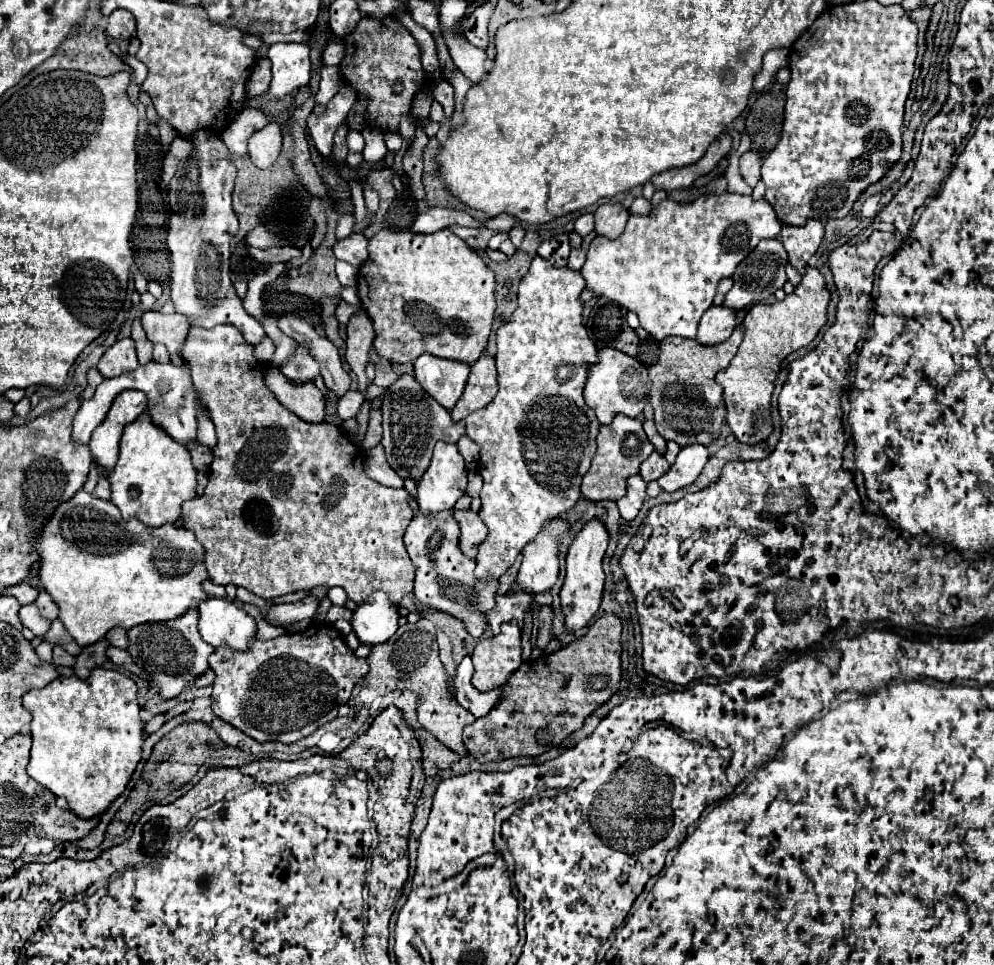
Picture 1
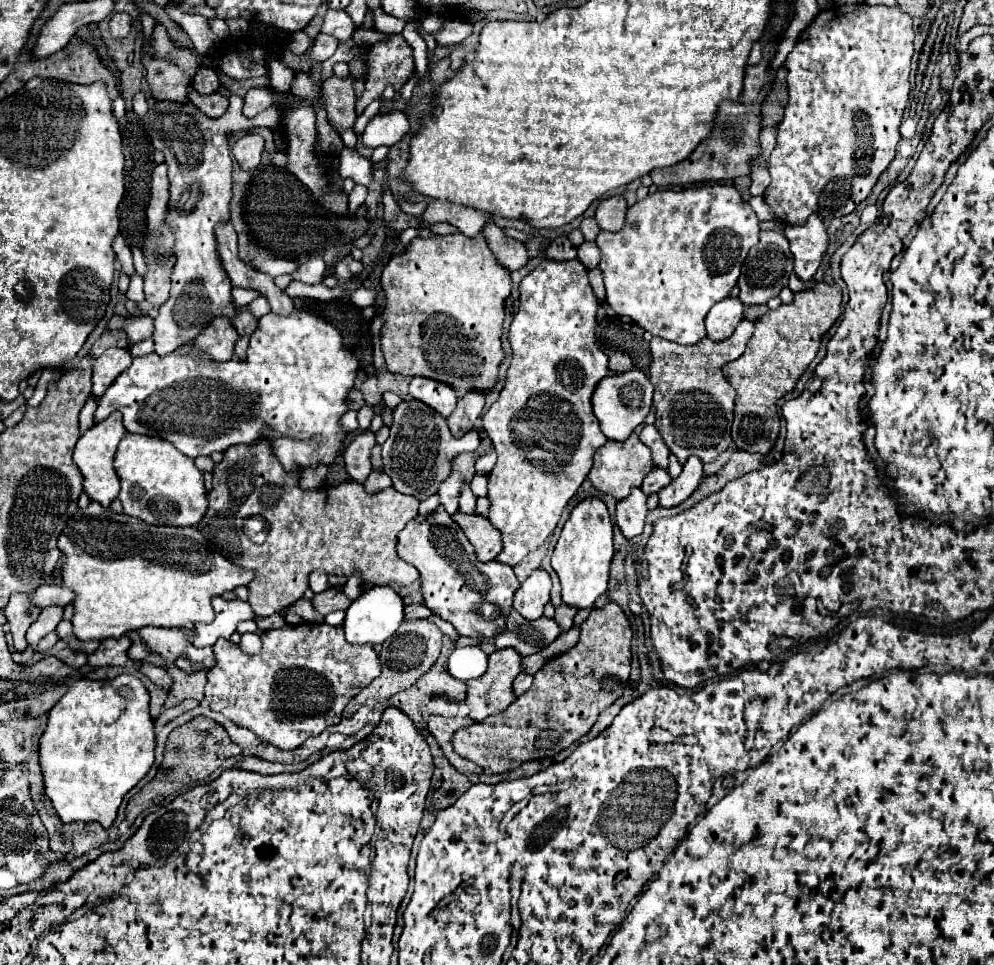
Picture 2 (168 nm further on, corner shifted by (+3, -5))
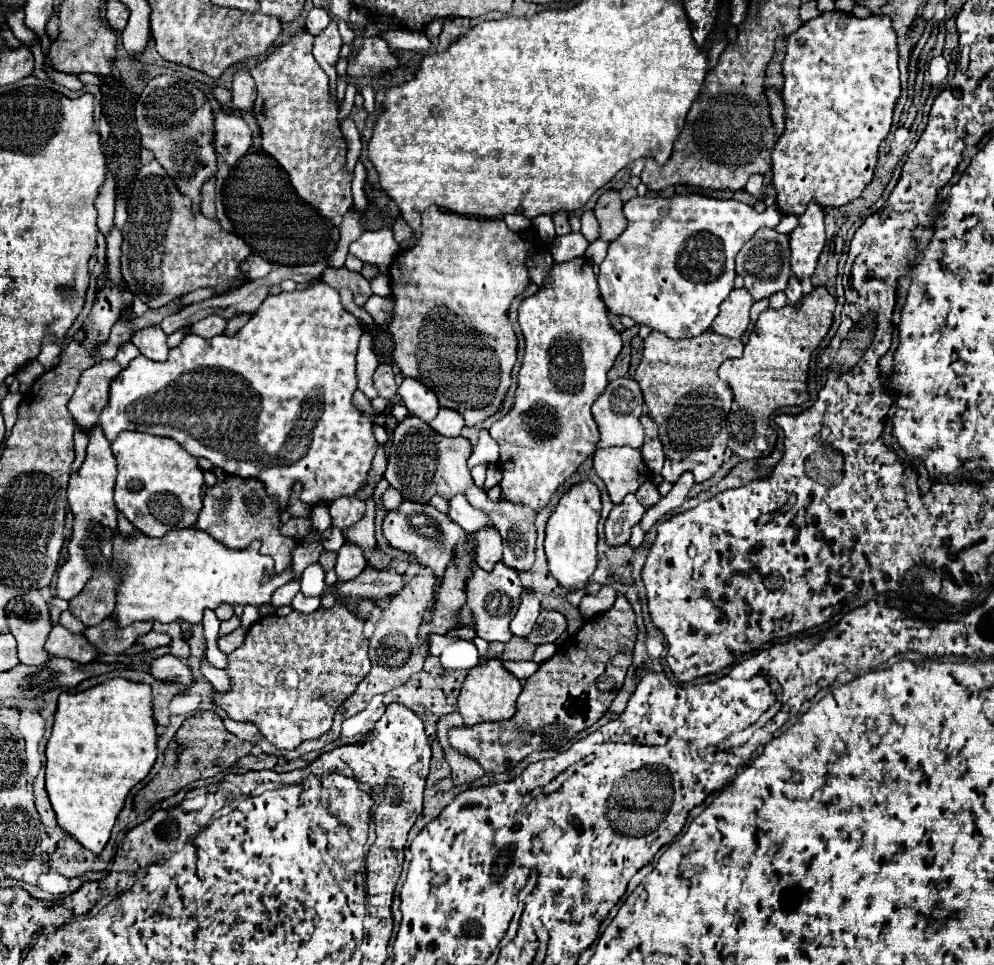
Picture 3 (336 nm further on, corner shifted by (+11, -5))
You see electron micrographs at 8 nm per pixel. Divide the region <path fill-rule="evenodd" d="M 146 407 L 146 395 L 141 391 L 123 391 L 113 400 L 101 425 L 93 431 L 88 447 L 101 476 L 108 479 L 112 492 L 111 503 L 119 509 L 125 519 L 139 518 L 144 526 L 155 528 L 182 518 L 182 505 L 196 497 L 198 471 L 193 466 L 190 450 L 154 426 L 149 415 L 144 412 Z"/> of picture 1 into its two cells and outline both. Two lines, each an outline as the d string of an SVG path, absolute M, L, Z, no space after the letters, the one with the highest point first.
M123 391L113 400L105 419L93 431L88 444L93 461L97 463L101 476L108 476L117 464L120 440L124 428L147 407L146 395L141 391Z
M146 412L124 428L120 440L119 456L111 474L106 478L110 484L111 503L115 505L125 519L139 518L149 528L161 527L182 518L182 505L196 497L197 472L192 463L190 450L174 441L157 426L152 424Z

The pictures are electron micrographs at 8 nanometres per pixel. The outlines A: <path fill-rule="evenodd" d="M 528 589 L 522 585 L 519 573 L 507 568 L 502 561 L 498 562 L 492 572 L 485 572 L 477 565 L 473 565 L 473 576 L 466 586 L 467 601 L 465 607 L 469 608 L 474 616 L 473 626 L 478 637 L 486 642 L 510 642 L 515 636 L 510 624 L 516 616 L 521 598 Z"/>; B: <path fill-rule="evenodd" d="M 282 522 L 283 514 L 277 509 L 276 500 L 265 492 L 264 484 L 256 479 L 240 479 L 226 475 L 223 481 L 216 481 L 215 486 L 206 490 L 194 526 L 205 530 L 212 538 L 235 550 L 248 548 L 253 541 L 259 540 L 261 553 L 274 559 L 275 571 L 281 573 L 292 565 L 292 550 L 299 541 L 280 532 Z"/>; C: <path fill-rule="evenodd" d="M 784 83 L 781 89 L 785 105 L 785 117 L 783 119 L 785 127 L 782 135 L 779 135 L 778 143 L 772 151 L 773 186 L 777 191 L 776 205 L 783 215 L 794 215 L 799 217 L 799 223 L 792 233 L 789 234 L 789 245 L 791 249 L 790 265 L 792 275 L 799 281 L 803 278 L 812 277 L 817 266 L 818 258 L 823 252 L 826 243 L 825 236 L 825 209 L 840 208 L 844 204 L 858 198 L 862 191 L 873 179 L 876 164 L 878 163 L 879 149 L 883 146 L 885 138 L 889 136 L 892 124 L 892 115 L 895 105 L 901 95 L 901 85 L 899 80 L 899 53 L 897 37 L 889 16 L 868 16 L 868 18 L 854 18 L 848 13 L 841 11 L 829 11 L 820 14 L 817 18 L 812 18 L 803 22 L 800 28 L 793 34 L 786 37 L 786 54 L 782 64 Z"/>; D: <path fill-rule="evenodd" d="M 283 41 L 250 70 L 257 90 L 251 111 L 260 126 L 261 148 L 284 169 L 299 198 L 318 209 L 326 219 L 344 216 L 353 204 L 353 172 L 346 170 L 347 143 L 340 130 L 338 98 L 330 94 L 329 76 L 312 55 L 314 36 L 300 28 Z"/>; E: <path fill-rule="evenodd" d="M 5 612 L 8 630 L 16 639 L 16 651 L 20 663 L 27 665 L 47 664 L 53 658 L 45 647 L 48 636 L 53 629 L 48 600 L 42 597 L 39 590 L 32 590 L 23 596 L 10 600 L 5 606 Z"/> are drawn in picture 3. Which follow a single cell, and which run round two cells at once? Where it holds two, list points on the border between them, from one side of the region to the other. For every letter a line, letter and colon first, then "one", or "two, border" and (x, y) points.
A: one
B: one
C: two, border (824, 209), (813, 199), (798, 216)
D: one
E: one

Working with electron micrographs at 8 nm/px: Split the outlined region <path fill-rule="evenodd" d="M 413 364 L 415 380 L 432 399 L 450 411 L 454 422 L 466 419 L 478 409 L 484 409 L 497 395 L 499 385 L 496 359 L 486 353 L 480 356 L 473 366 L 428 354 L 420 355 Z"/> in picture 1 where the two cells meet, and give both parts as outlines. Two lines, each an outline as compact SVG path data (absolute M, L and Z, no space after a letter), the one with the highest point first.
M485 353L471 366L465 390L450 412L452 420L462 421L470 413L487 407L497 395L498 388L496 359Z
M428 354L420 355L413 364L415 380L432 399L451 412L465 390L471 366Z

